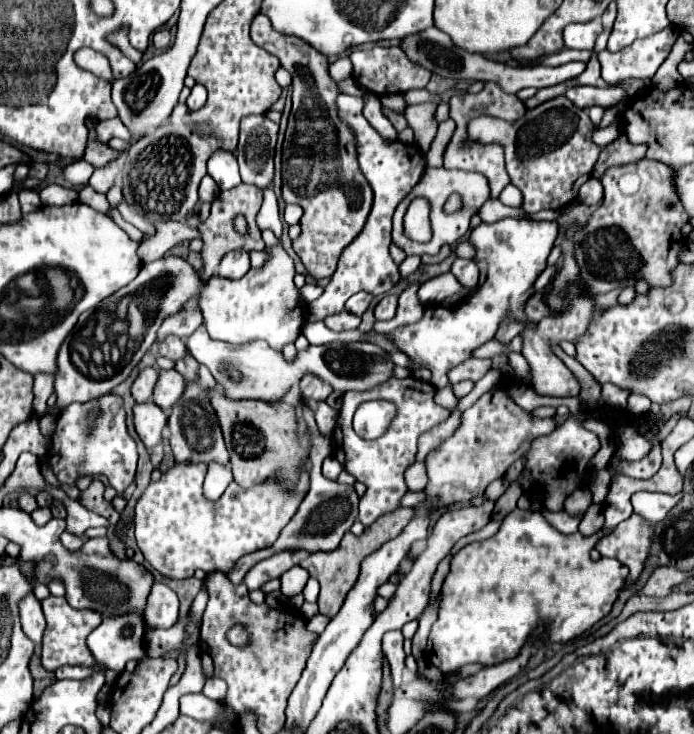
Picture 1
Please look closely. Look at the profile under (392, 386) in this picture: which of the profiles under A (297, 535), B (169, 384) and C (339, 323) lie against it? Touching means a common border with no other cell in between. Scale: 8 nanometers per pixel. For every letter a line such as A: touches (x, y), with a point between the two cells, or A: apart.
A: touches (357, 508)
B: apart
C: apart

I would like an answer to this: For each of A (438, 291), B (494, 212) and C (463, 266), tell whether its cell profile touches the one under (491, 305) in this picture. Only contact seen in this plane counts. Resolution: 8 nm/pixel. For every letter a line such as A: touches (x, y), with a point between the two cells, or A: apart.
A: touches (433, 303)
B: touches (492, 221)
C: touches (477, 273)

